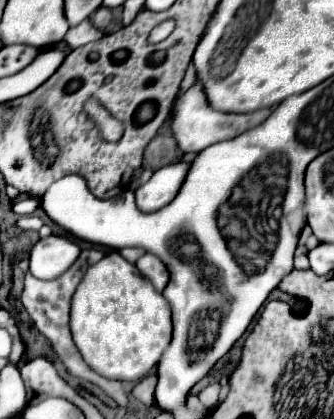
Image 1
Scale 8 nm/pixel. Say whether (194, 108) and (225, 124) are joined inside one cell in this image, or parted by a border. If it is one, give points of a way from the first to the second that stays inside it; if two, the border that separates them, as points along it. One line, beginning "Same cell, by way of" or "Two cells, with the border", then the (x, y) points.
Same cell, by way of (209, 120)

